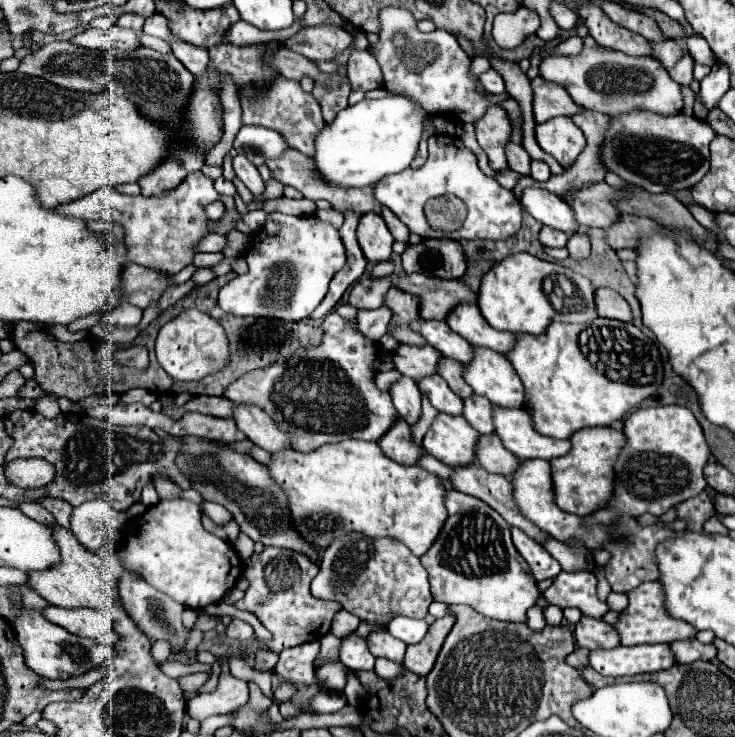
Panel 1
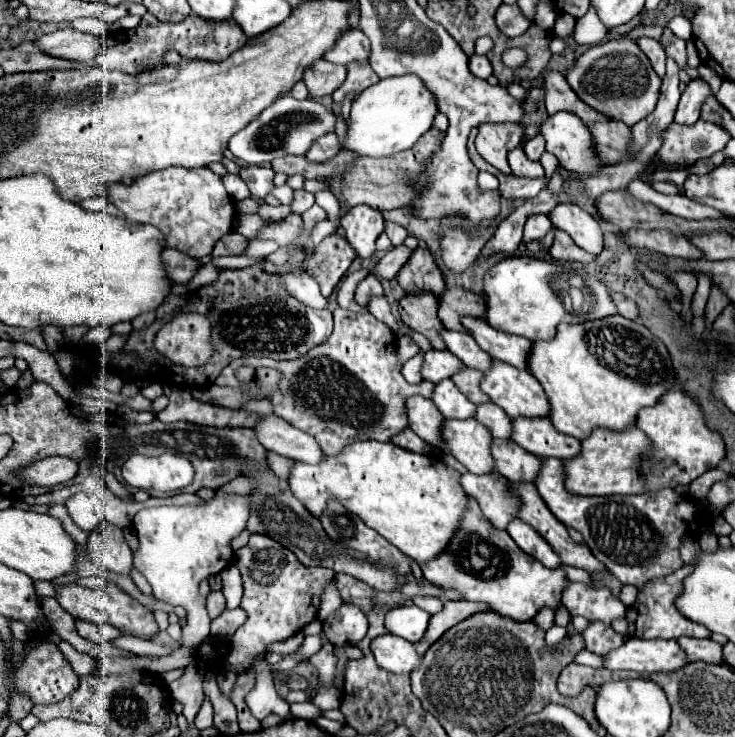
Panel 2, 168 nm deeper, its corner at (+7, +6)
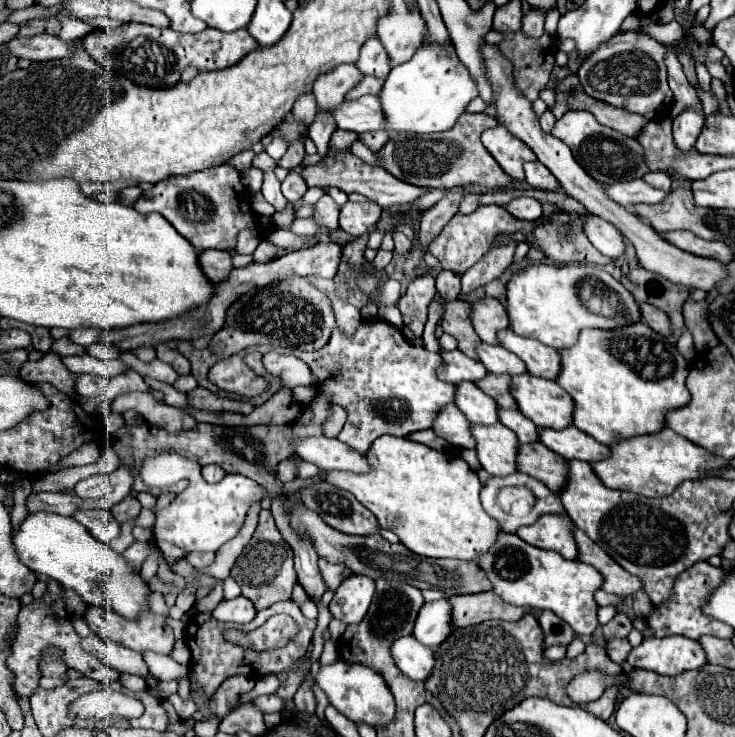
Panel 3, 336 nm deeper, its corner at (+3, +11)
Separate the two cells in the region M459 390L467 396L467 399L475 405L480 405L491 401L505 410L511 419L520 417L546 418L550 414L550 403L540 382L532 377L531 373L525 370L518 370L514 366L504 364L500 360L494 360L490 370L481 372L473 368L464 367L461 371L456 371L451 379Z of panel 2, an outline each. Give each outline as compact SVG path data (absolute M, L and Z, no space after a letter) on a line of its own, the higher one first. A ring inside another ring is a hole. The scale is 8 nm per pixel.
M494 360L490 370L484 372L480 389L490 398L491 403L497 404L505 410L511 419L520 417L546 418L550 414L550 403L540 382L525 370L518 370L514 366Z
M464 367L463 370L456 371L450 380L459 387L459 390L467 396L468 400L475 405L480 405L490 401L487 394L484 394L483 390L480 389L480 382L482 382L483 377L484 372Z

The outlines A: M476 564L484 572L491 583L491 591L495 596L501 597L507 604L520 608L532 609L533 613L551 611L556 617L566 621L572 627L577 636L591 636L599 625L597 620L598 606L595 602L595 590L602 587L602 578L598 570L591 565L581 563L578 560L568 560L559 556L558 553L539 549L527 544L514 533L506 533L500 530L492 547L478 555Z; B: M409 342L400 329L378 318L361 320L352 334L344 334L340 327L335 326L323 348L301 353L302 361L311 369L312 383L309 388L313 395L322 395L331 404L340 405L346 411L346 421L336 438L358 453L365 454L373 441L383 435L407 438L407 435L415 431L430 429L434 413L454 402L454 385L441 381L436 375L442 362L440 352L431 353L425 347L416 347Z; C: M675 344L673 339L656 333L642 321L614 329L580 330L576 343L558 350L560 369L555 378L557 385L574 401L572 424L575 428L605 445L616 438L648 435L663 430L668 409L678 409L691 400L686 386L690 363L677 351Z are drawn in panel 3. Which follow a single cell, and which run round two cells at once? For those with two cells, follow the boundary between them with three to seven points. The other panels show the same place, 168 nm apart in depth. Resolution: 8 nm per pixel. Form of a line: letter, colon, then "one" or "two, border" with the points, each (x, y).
A: one
B: one
C: one

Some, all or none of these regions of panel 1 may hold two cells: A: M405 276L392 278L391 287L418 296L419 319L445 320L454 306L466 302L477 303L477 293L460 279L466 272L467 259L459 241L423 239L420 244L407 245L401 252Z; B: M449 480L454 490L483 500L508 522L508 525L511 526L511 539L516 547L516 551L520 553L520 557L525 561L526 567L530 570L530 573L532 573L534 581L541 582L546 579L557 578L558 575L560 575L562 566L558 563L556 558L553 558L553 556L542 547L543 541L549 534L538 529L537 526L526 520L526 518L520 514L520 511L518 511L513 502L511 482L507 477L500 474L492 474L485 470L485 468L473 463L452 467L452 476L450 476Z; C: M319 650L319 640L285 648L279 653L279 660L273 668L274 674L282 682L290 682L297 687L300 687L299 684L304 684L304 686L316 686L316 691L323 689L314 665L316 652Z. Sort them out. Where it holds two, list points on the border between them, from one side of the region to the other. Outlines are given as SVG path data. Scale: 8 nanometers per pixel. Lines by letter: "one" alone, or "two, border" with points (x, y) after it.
A: two, border (407, 274), (419, 272), (436, 277), (459, 279)
B: two, border (511, 527), (518, 527), (541, 544)
C: one

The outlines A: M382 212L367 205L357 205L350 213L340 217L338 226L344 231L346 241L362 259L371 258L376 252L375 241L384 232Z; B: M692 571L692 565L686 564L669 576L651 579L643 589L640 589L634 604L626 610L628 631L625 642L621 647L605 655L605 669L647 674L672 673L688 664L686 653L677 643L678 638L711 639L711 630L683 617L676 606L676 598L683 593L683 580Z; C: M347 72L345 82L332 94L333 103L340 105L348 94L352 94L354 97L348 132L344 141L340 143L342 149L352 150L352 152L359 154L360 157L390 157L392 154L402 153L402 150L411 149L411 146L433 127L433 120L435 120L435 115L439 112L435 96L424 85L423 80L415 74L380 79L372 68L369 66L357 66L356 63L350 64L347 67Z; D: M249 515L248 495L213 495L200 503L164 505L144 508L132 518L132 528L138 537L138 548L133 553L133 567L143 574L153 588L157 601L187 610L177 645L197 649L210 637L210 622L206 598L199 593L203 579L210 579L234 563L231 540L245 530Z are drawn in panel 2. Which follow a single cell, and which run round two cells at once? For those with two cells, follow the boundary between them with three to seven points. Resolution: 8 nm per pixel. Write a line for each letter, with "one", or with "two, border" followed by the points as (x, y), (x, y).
A: one
B: two, border (626, 638), (634, 636), (640, 638), (676, 639)
C: two, border (380, 79), (363, 89), (355, 99)
D: one

